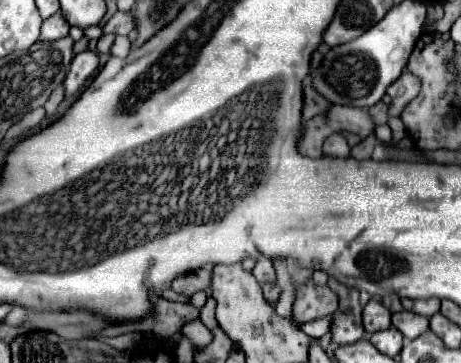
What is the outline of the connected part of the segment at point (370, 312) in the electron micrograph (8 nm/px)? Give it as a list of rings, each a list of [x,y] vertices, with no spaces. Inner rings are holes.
[[[371,299],[363,307],[363,327],[367,333],[377,333],[391,327],[391,313],[379,301]]]

